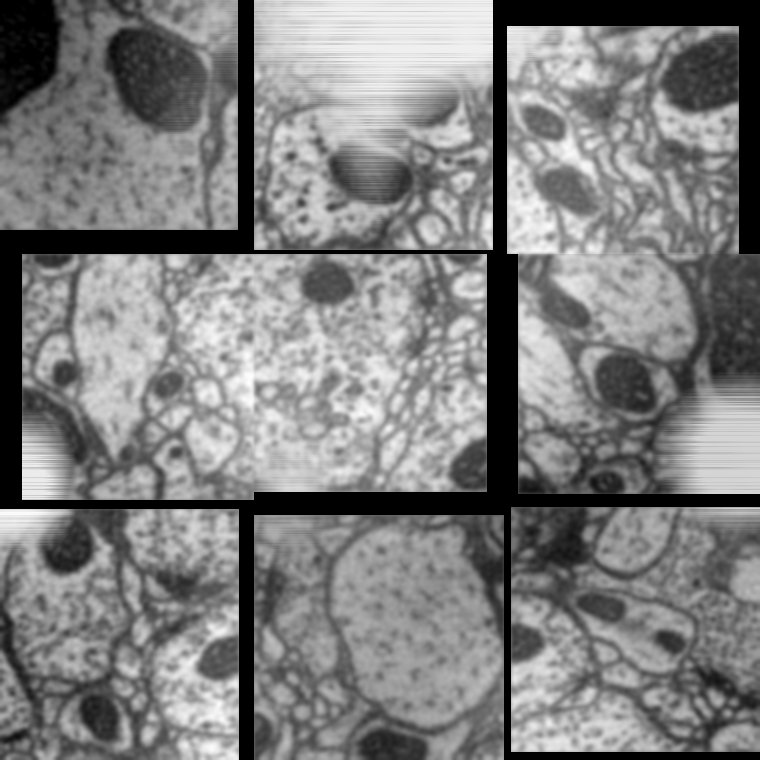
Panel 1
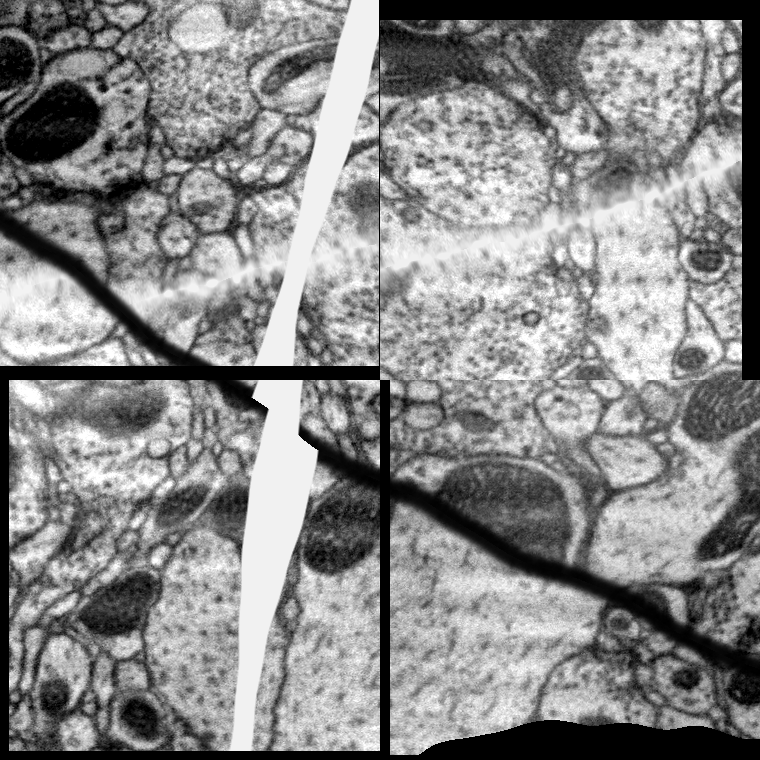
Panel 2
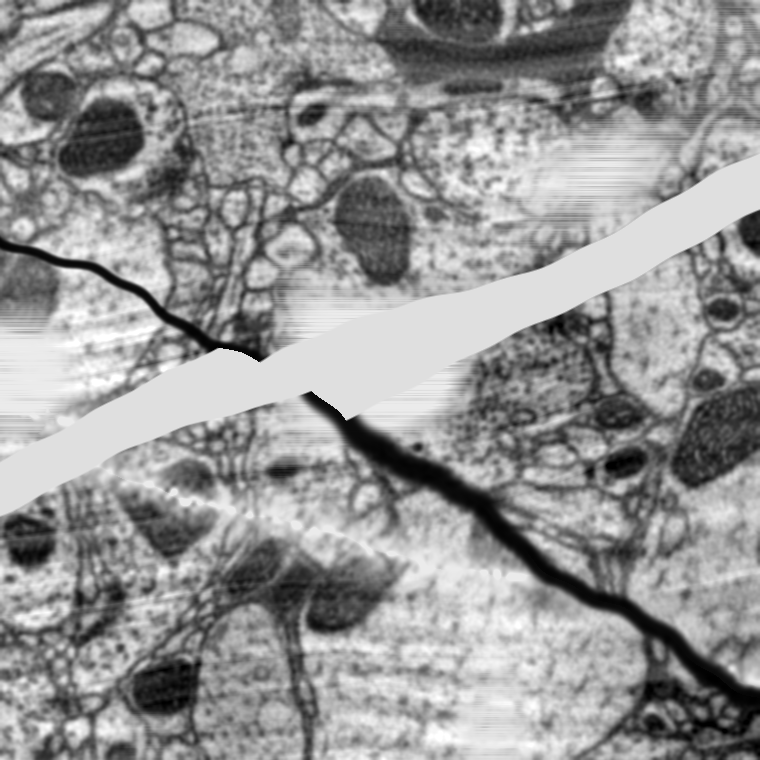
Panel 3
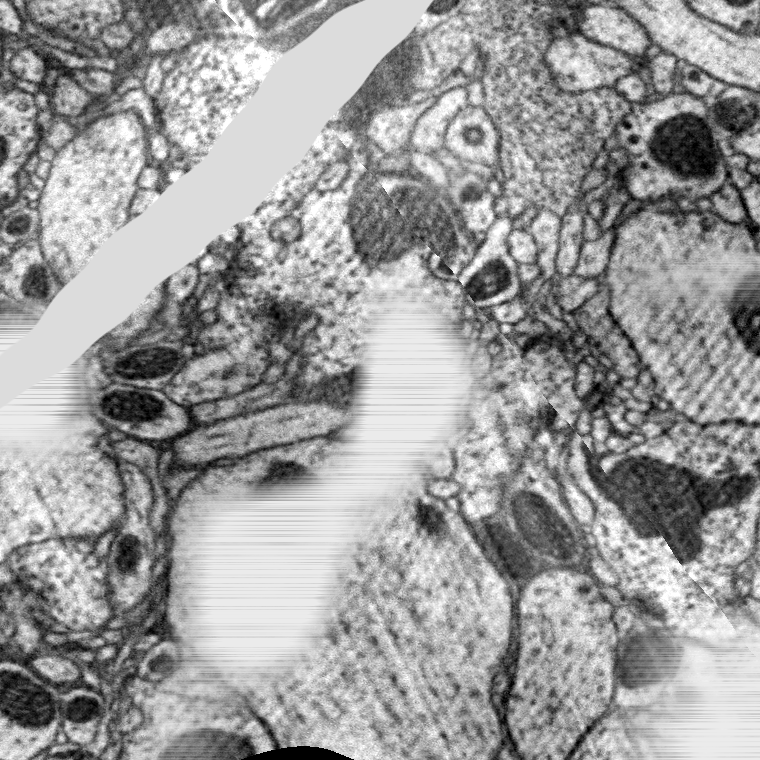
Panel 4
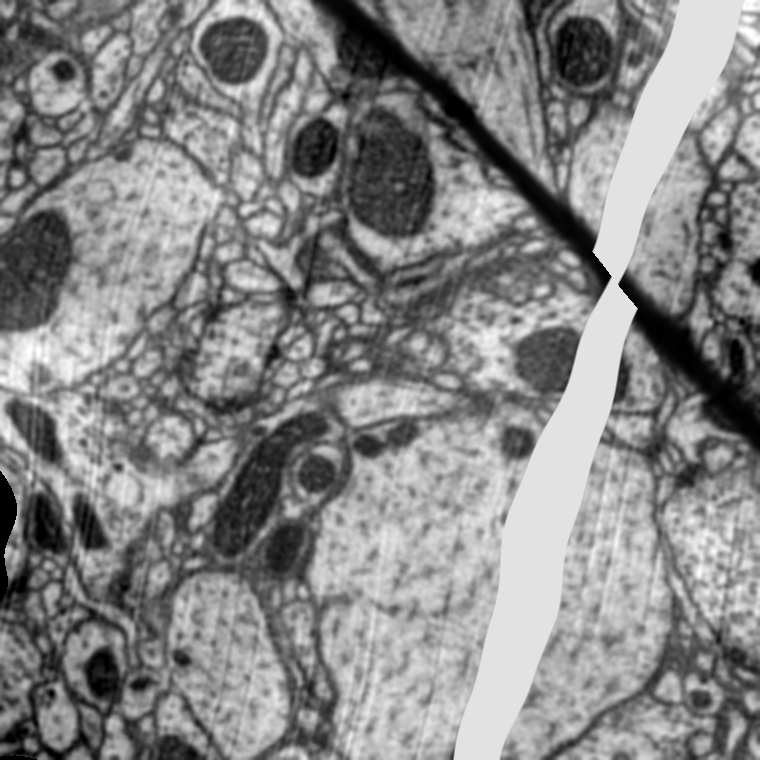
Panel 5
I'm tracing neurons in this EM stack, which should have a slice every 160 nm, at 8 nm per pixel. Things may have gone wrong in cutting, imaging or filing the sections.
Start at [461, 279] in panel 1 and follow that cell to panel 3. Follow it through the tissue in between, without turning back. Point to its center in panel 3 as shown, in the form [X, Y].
[260, 273]

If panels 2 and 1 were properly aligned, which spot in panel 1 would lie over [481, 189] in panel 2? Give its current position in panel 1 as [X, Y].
[215, 704]

